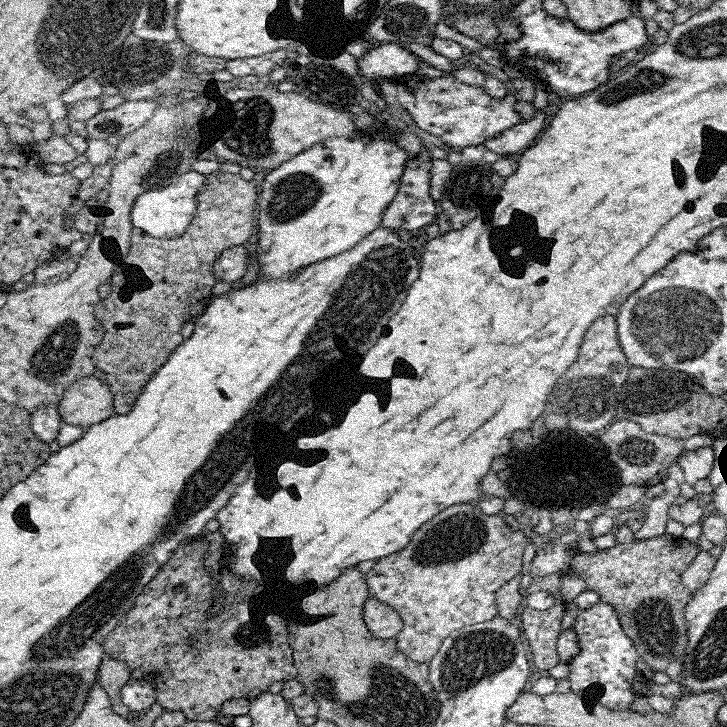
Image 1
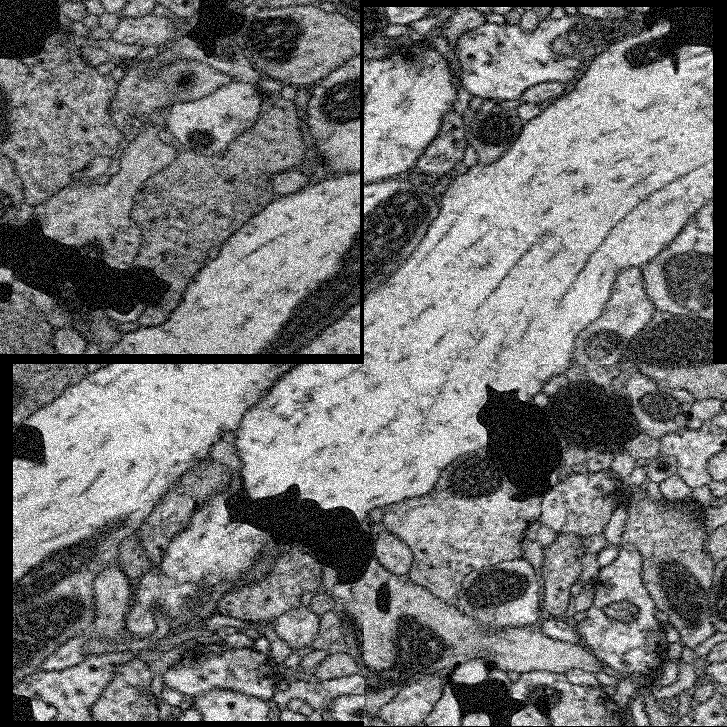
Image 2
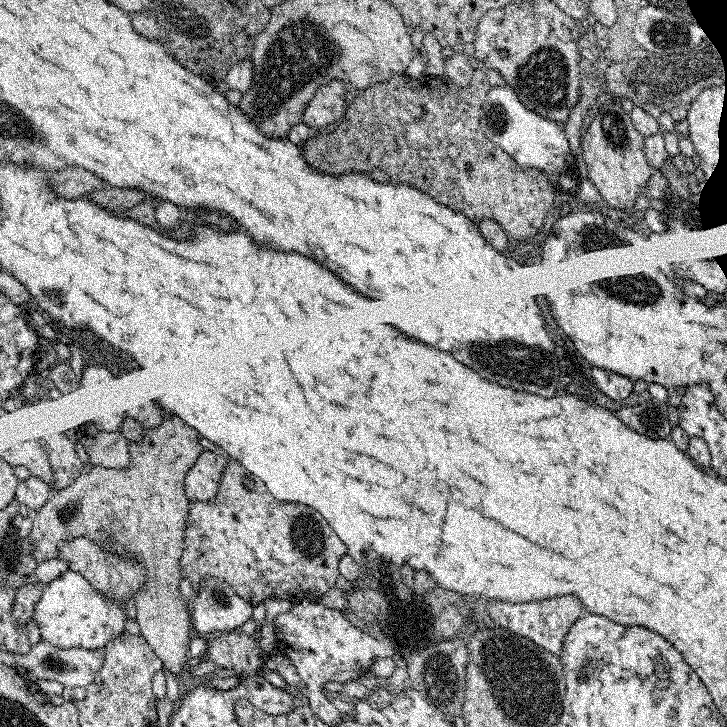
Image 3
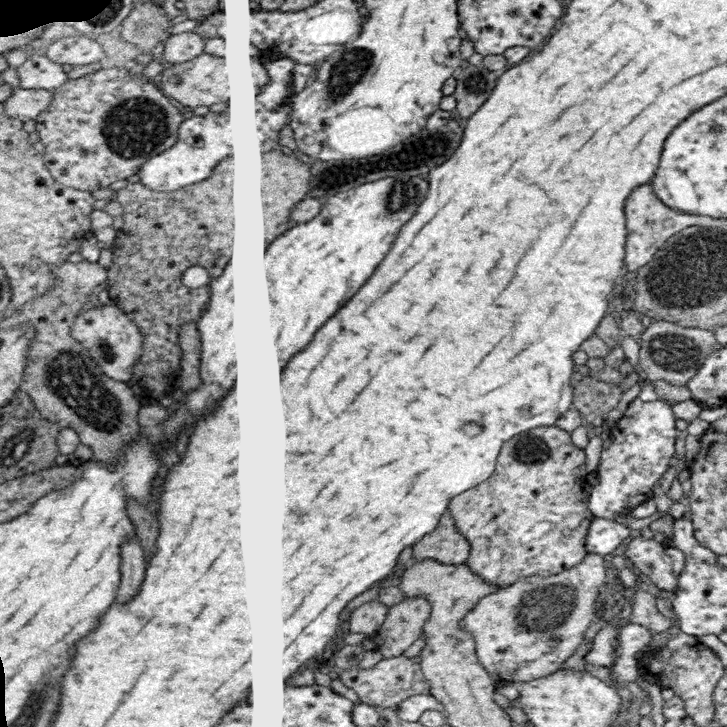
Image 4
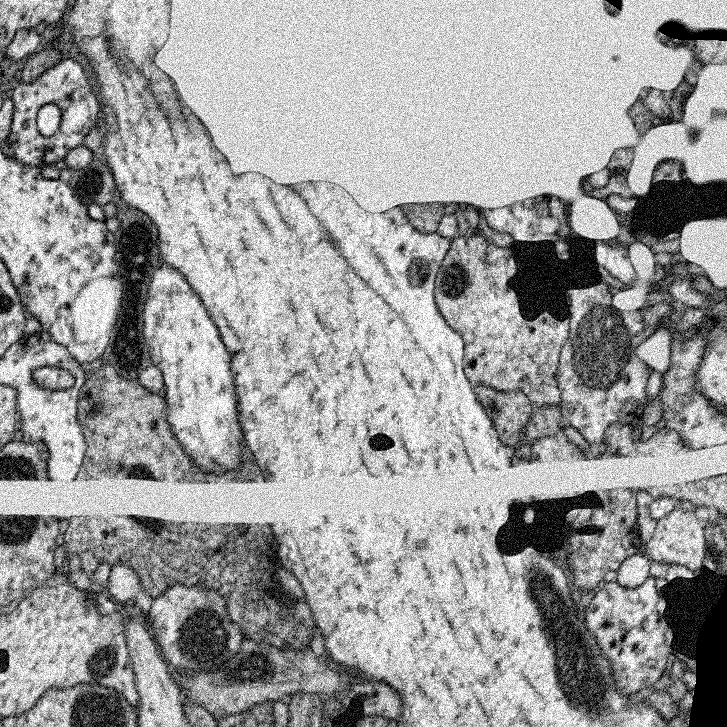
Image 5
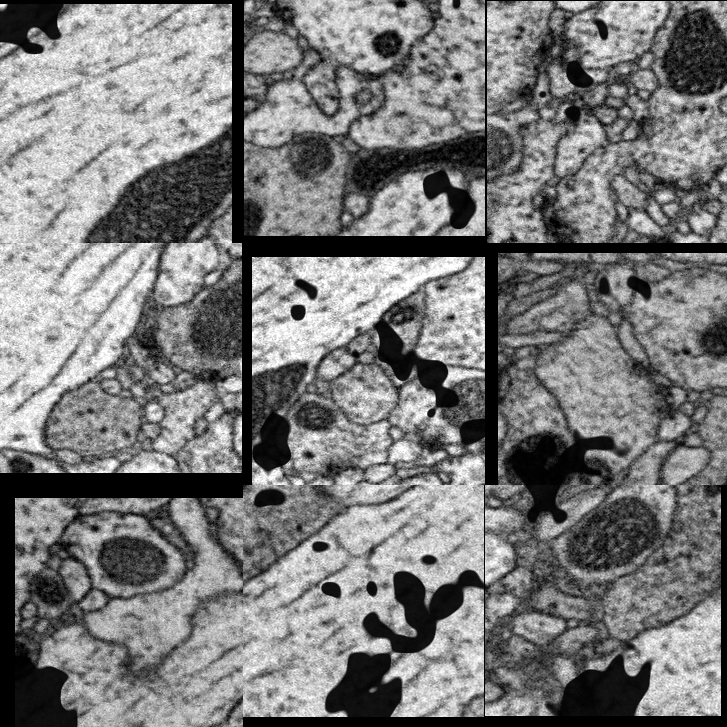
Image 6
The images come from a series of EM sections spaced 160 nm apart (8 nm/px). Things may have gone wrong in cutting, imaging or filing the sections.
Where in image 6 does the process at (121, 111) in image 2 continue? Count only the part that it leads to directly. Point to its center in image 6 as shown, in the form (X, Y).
(682, 323)

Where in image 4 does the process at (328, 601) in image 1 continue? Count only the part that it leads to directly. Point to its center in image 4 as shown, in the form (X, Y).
(448, 662)

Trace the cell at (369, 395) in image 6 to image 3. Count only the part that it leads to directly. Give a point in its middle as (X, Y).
(109, 449)

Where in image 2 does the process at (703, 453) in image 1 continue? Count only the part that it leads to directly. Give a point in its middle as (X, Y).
(690, 449)

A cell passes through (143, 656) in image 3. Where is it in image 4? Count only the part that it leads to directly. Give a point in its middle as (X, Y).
(692, 671)

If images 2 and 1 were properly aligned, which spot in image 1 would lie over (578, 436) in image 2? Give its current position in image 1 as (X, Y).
(559, 493)

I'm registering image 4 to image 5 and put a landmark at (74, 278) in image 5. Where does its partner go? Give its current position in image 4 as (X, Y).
(380, 101)

